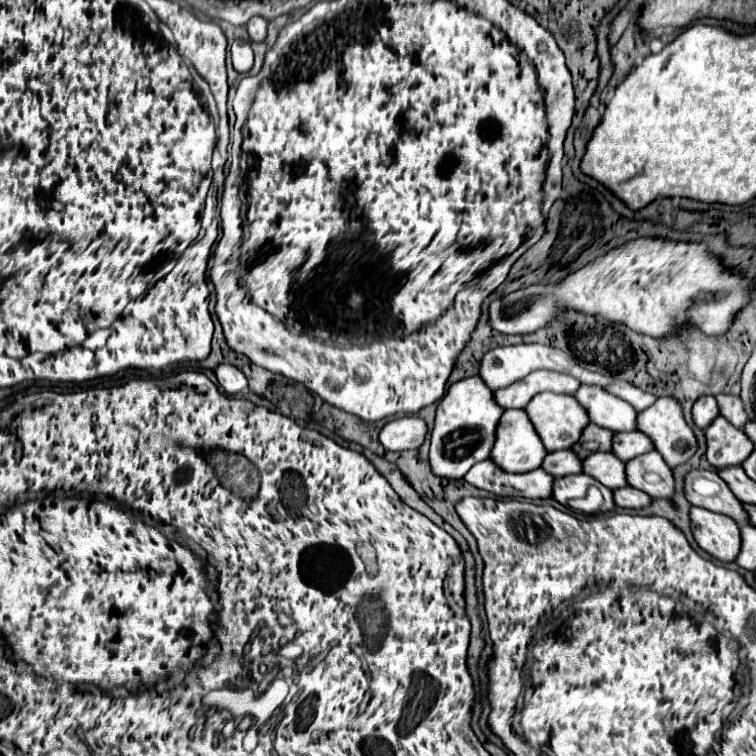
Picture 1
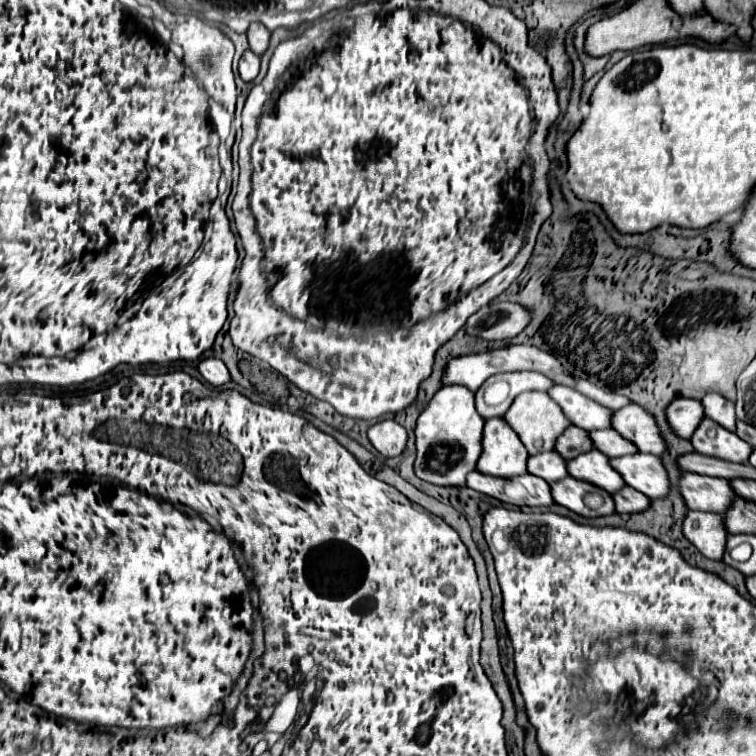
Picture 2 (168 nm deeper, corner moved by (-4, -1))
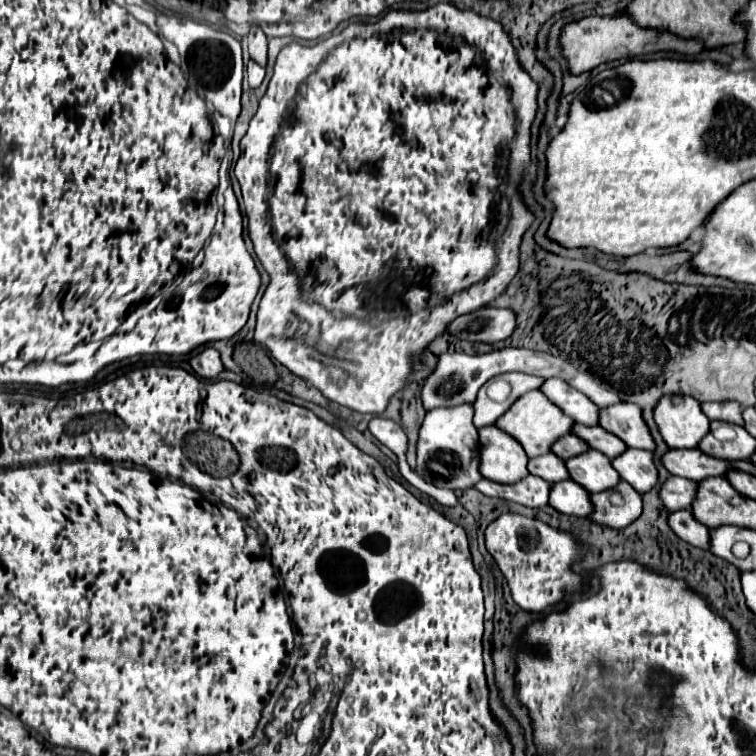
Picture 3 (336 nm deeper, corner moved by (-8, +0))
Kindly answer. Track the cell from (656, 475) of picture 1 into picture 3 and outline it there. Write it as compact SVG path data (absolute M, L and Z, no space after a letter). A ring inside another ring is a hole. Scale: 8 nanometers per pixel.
M627 449L611 463L613 463L613 469L619 473L619 477L627 481L637 493L645 493L657 485L657 469L653 465L651 451Z

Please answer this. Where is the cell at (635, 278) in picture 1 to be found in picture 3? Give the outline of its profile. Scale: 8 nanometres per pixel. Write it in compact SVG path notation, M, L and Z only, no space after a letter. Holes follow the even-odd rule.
M481 307L465 313L447 325L447 333L461 341L497 343L507 339L515 329L515 315L509 309Z

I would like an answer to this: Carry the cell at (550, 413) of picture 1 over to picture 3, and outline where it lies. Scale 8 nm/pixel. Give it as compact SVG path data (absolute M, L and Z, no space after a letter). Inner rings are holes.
M531 391L519 397L495 425L501 431L507 431L513 439L517 439L529 457L539 457L549 453L551 445L571 431L573 421L557 405L551 405L551 401L541 391Z

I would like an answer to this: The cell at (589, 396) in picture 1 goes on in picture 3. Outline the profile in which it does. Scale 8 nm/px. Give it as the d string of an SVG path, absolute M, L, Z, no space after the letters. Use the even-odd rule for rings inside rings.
M545 379L543 387L539 387L551 403L555 403L567 417L571 417L575 423L583 425L597 425L599 421L599 407L585 397L581 391L573 389L563 379Z

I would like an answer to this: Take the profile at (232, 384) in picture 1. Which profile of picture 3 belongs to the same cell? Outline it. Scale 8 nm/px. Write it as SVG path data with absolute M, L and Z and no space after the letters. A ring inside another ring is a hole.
M205 347L189 363L191 363L193 371L203 379L215 379L223 371L223 363L221 363L219 351L215 347Z

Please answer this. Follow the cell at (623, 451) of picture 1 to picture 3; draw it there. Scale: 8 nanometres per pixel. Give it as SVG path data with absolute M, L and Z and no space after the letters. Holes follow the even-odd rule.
M575 423L575 425L573 425L573 433L579 435L583 441L587 441L589 447L593 447L593 449L601 451L603 455L607 455L609 459L615 459L617 455L621 455L621 453L627 449L627 445L625 445L619 437L615 437L613 433L605 431L605 429L599 427L599 425L587 427L587 425Z

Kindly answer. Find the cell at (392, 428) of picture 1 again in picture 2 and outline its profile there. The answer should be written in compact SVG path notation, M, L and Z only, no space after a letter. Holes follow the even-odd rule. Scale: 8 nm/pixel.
M381 420L369 428L371 444L387 458L399 456L407 444L407 430L395 420Z

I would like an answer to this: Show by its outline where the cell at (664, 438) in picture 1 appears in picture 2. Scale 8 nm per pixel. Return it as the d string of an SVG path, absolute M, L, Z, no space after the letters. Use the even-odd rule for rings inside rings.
M629 404L615 412L613 428L627 436L639 452L647 452L653 456L663 456L667 452L667 442L659 430L659 424L651 412L647 412L639 404Z

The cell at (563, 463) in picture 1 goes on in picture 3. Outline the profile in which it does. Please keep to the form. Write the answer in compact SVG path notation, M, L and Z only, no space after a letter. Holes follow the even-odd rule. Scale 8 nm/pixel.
M547 453L547 455L541 455L541 457L529 459L527 469L529 469L531 475L537 475L551 485L559 483L559 481L565 481L569 477L569 473L565 469L565 463L555 453Z

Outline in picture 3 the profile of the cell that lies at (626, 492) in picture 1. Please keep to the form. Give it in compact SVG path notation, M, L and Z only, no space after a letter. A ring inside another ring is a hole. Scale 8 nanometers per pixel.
M619 481L613 489L591 495L593 511L589 519L603 527L623 529L631 525L641 511L641 495L631 485Z

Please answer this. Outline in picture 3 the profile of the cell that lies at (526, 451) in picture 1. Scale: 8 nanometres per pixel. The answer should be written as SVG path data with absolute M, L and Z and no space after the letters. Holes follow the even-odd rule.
M495 425L479 429L479 471L495 483L517 483L529 475L527 453Z

